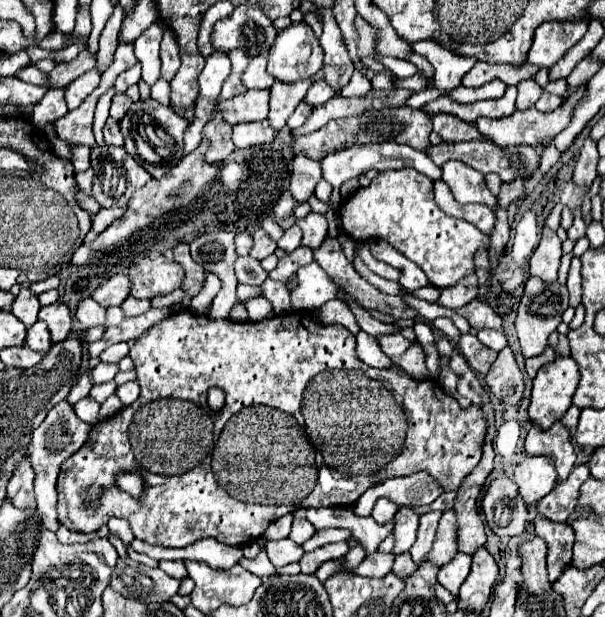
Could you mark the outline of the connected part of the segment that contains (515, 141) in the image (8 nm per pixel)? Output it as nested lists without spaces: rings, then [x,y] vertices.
[[[577,89],[569,97],[569,101],[565,101],[565,105],[561,105],[559,109],[555,109],[551,113],[539,113],[535,107],[531,107],[531,109],[525,109],[525,111],[515,111],[511,117],[499,117],[499,119],[481,117],[475,125],[477,125],[477,129],[483,137],[487,137],[489,141],[495,141],[495,145],[499,145],[499,147],[513,147],[513,145],[533,145],[533,147],[537,147],[543,139],[553,139],[559,131],[563,131],[569,125],[571,111],[577,105],[577,101],[583,97],[583,93],[585,91]]]

